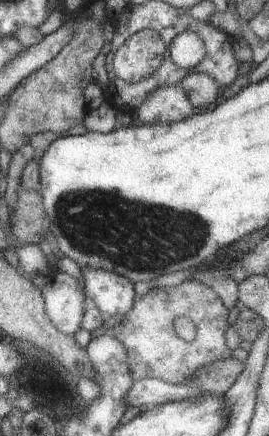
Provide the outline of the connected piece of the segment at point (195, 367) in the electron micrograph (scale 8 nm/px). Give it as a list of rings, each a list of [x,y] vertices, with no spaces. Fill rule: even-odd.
[[[190,279],[179,286],[151,288],[146,295],[136,297],[133,311],[108,333],[119,339],[128,350],[131,361],[131,372],[136,381],[146,378],[163,379],[166,383],[187,385],[193,381],[195,374],[203,367],[209,367],[217,361],[231,359],[236,352],[227,345],[227,327],[229,327],[229,309],[223,305],[221,297],[213,287],[201,283],[200,280]],[[185,317],[196,327],[196,338],[187,343],[175,331],[175,319]]]

